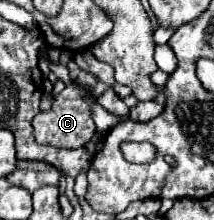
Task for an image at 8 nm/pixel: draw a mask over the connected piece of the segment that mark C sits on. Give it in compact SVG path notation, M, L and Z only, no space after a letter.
M71 83L59 95L55 95L53 107L45 113L37 113L33 119L35 139L45 143L45 145L63 147L63 149L85 147L93 139L93 135L97 133L93 117L91 117L91 101L95 101L95 95L90 89L91 87L85 87L79 83Z

